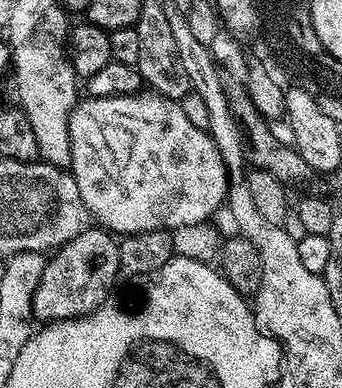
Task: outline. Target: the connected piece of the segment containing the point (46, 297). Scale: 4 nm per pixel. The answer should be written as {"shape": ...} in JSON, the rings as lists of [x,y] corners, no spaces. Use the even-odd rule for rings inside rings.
{"shape":[[[88,227],[81,235],[60,249],[53,257],[54,261],[47,262],[41,273],[36,295],[34,297],[34,316],[39,322],[71,321],[74,317],[87,317],[104,304],[113,292],[112,287],[120,271],[122,260],[121,246],[116,243],[117,238],[107,230],[100,227]]]}

